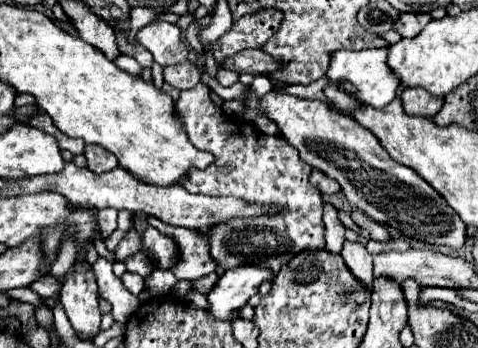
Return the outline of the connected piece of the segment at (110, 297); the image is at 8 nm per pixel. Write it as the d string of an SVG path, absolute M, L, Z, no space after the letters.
M98 257L96 263L92 265L96 279L98 279L98 293L102 299L106 299L112 305L114 311L114 321L126 323L128 317L138 309L138 297L132 295L122 281L112 273L112 261Z

